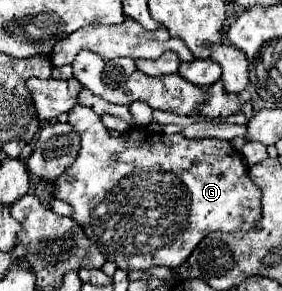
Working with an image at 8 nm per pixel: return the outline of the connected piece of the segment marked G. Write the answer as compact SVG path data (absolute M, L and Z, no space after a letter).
M75 105L71 111L69 111L69 125L73 127L73 131L81 137L81 149L79 149L79 155L75 159L75 163L55 179L55 185L53 185L53 195L65 203L69 203L73 207L73 213L71 213L71 219L77 221L87 239L91 239L99 251L107 257L107 261L115 261L119 269L123 271L135 271L135 269L151 269L155 265L163 265L163 267L171 267L171 269L177 269L179 265L183 265L187 261L187 257L191 255L191 251L199 245L199 241L209 235L211 231L227 231L227 233L233 233L233 231L247 231L251 227L255 227L255 223L259 221L259 215L261 215L261 195L259 195L259 187L255 187L245 171L245 165L243 165L243 159L239 155L239 151L231 149L229 141L221 141L221 139L187 139L183 135L167 135L167 133L155 133L147 127L131 127L127 129L125 133L121 133L119 137L113 137L109 135L109 131L105 129L105 125L101 123L99 115L95 111L91 111L89 107L83 107L83 105Z

